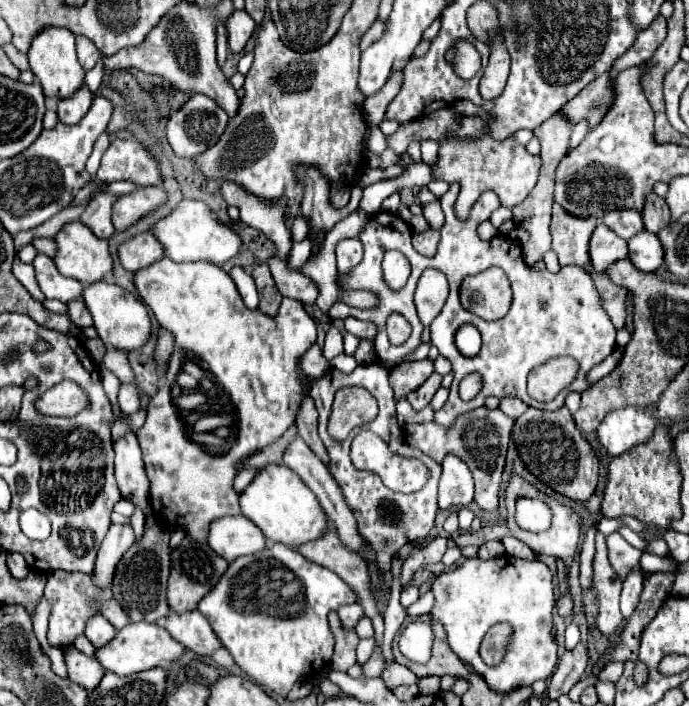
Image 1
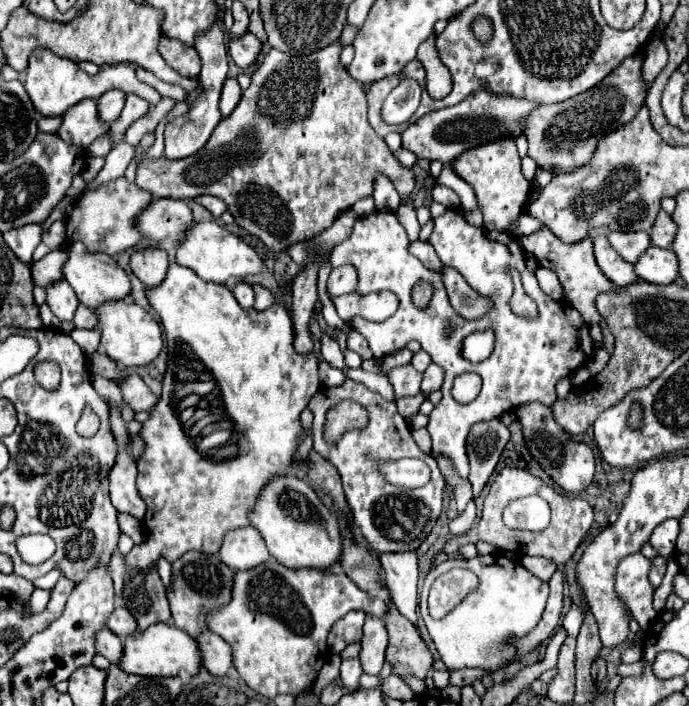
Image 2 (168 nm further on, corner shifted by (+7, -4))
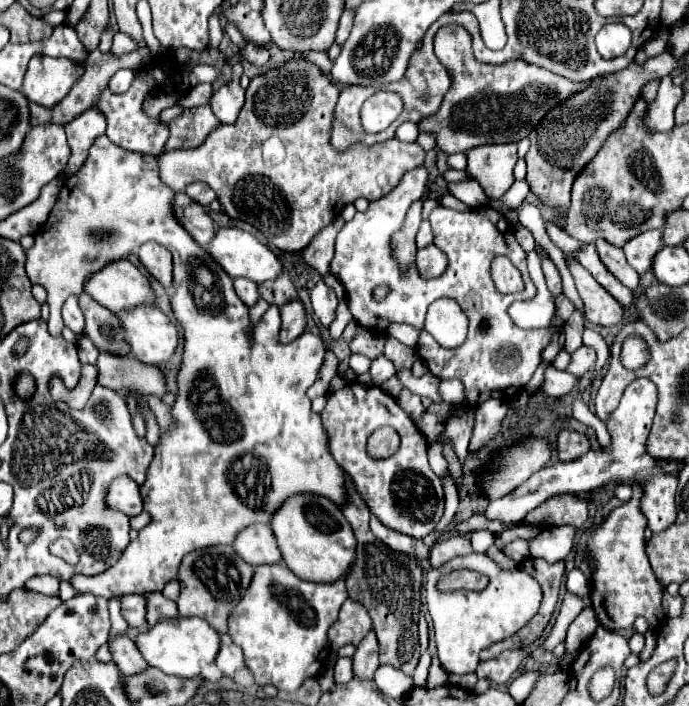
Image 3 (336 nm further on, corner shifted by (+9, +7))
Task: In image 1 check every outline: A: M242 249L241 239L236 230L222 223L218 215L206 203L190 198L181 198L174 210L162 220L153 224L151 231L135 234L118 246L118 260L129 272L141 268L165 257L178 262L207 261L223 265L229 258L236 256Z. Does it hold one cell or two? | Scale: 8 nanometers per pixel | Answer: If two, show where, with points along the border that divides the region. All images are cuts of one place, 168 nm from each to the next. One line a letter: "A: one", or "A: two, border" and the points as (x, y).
A: two, border (151, 231), (160, 244), (164, 256)

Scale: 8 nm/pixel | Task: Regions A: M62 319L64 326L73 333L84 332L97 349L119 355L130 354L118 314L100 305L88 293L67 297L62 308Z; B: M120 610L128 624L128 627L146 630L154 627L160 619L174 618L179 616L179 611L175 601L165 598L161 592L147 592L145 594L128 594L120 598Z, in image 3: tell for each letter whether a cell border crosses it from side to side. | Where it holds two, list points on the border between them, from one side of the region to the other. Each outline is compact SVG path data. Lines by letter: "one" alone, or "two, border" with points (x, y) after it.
A: two, border (78, 296), (79, 308), (84, 318), (84, 331)
B: two, border (144, 594), (145, 620), (148, 627)

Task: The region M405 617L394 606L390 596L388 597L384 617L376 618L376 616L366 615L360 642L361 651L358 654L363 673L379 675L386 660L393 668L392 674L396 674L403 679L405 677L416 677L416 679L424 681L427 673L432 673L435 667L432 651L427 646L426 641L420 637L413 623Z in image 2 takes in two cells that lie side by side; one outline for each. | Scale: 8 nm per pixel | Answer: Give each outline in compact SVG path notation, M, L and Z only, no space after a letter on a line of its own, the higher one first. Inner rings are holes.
M388 597L384 611L384 627L388 632L386 660L391 664L392 674L401 678L416 677L424 681L427 673L435 667L434 656L426 641L408 618L405 618Z
M366 615L361 651L358 654L363 673L379 675L386 661L386 648L388 646L388 632L384 627L382 618Z

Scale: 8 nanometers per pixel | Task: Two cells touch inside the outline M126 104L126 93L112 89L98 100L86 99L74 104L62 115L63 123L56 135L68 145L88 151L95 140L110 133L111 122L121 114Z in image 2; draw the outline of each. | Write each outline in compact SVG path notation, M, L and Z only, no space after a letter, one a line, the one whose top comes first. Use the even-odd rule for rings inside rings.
M112 89L98 98L97 108L103 122L112 122L119 117L126 104L126 93L123 90Z
M92 99L74 104L62 117L62 126L56 135L66 144L84 148L86 152L95 140L110 133L111 122L102 121L98 113L97 101Z

